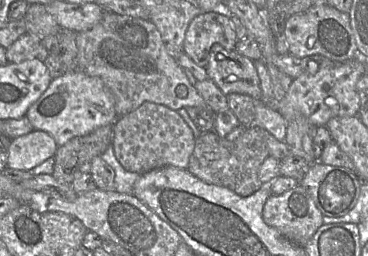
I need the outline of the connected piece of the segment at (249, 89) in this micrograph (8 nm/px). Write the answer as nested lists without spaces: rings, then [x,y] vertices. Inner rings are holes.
[[[214,44],[206,66],[208,78],[225,94],[245,94],[260,100],[262,90],[254,62],[237,53],[227,51],[223,46]]]

